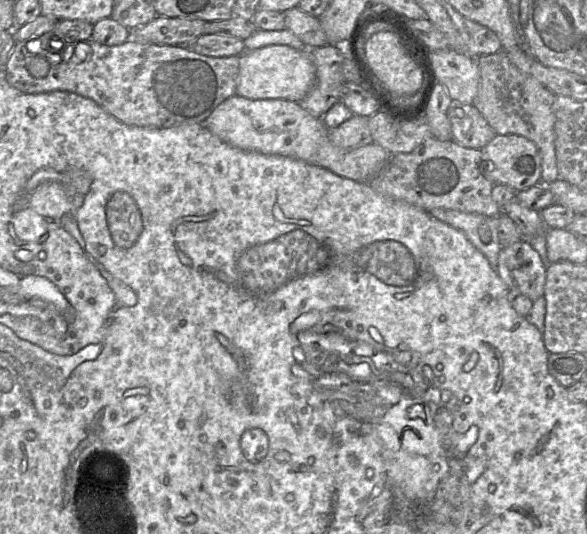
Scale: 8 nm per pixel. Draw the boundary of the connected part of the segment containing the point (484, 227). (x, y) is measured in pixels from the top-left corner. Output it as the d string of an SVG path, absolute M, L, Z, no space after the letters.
M443 208L431 209L429 213L462 231L468 240L484 254L491 267L494 270L497 268L499 253L502 249L498 238L500 213L495 216L486 216Z

